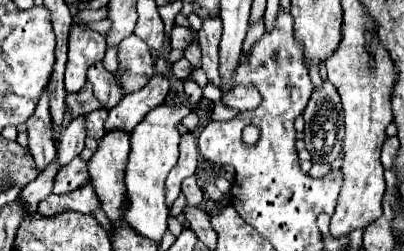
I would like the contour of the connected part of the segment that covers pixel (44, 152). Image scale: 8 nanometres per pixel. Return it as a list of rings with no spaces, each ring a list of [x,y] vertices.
[[[47,90],[43,92],[35,114],[27,120],[27,134],[29,134],[29,150],[33,154],[35,166],[43,172],[49,162],[55,160],[55,142],[51,142],[51,116],[47,106]]]

